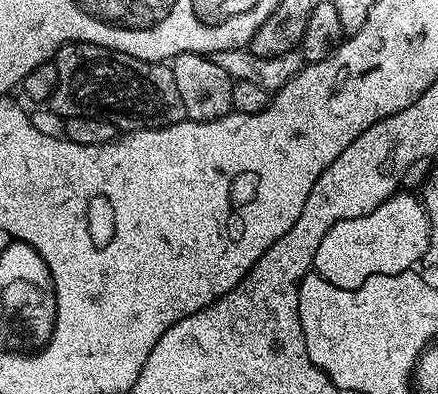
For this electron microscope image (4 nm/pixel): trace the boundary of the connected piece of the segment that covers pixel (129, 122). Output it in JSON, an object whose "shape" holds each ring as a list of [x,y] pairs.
{"shape":[[[76,42],[64,44],[56,54],[55,63],[59,70],[59,82],[53,91],[51,107],[61,115],[61,118],[76,116],[80,110],[82,113],[111,122],[122,133],[138,132],[148,128],[166,128],[187,118],[183,98],[179,98],[179,86],[175,86],[175,74],[168,63],[140,60],[122,52],[113,52],[103,46]]]}

